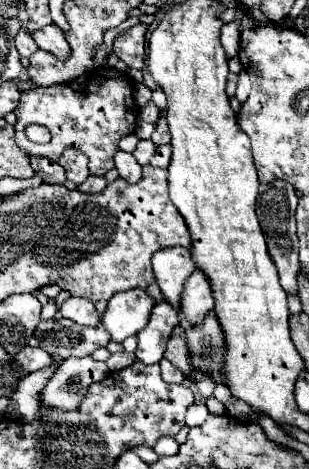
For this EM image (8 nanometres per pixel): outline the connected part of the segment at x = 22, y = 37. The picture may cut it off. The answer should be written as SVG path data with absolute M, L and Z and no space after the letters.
M20 30L18 32L18 40L16 40L16 48L18 48L18 52L20 52L20 56L26 56L26 58L30 58L36 50L38 50L38 46L36 46L36 42L34 42L34 38L32 38L32 34L28 32L28 30Z

